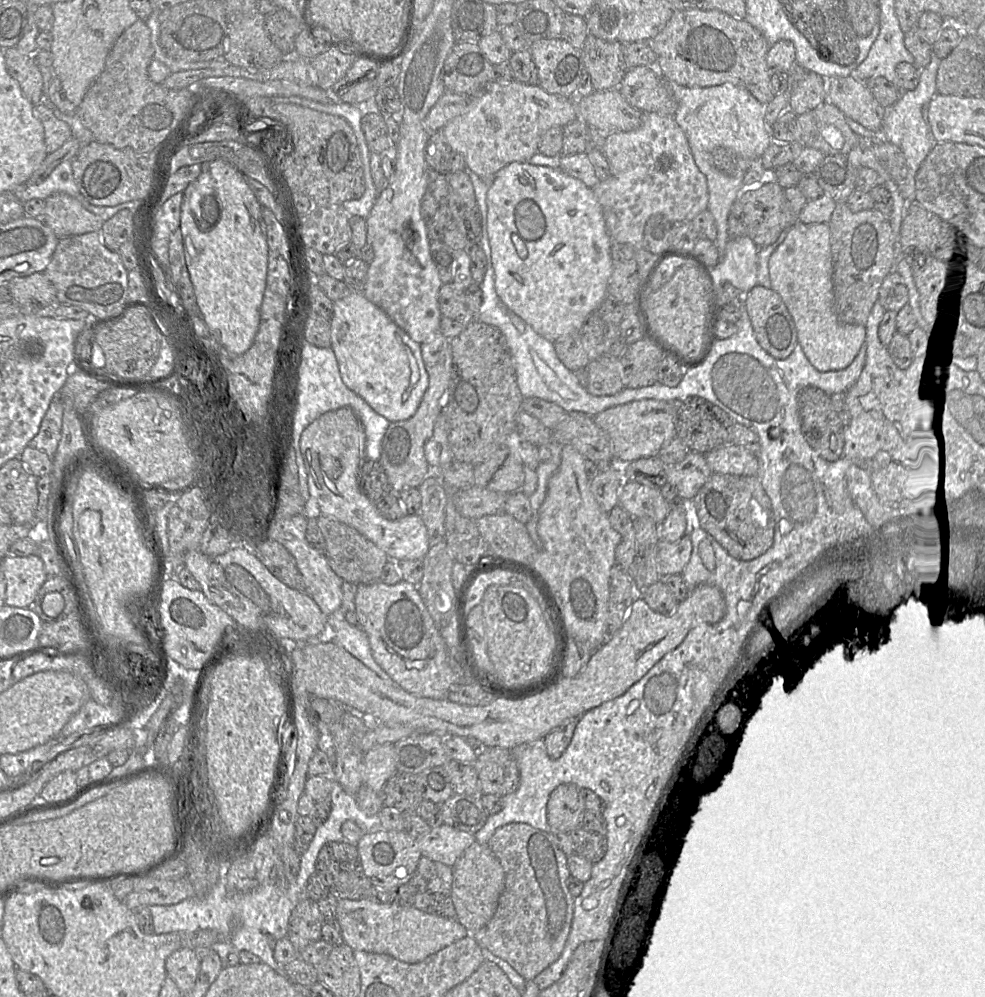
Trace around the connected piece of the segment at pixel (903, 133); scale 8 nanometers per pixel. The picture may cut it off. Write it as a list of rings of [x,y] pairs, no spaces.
[[[932,52],[929,64],[920,70],[919,84],[912,91],[902,92],[898,101],[889,106],[883,119],[881,138],[898,146],[909,164],[911,170],[917,171],[937,143],[933,137],[931,127],[923,118],[923,107],[938,93],[936,89],[936,76],[941,59]]]

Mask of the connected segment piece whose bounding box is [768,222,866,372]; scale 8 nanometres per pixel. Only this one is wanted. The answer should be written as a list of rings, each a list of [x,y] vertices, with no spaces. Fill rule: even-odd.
[[[800,222],[794,224],[788,230],[784,241],[771,254],[768,269],[771,289],[781,297],[788,309],[797,331],[797,342],[802,347],[809,363],[819,372],[839,371],[847,368],[862,347],[866,330],[862,325],[844,324],[836,315],[829,225]]]

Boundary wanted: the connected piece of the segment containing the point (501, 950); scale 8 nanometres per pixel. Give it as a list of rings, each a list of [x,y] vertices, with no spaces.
[[[509,823],[498,828],[488,846],[504,870],[505,887],[494,916],[473,936],[482,948],[505,960],[527,981],[532,981],[558,959],[571,929],[574,898],[568,888],[570,872],[567,856],[559,848],[553,833],[538,830],[525,823]]]

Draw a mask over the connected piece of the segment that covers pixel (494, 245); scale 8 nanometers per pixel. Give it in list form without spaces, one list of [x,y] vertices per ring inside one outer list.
[[[512,162],[491,181],[486,203],[495,290],[501,301],[537,334],[551,342],[579,333],[587,316],[607,297],[612,274],[613,241],[593,190],[560,168]]]

